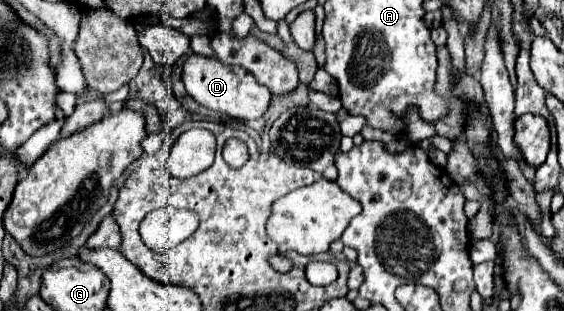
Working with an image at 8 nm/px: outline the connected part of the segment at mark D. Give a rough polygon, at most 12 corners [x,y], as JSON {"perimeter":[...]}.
{"perimeter":[[188,55],[186,93],[238,121],[258,119],[270,91],[246,69]]}

